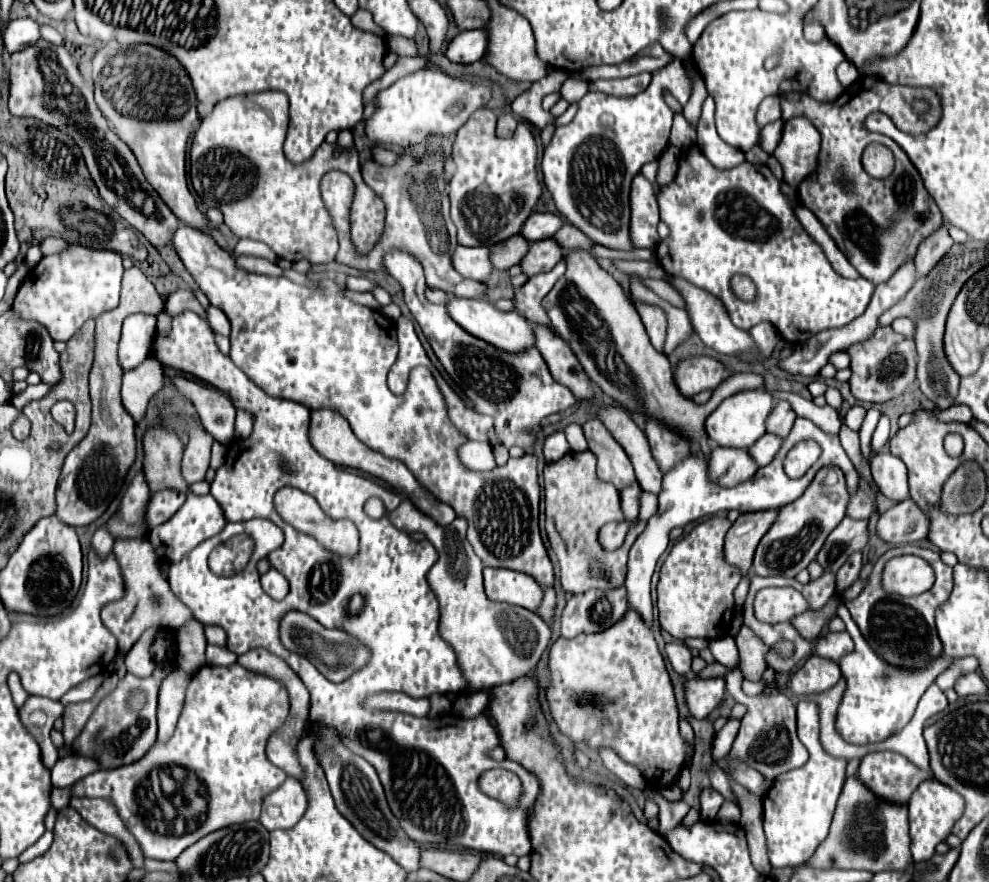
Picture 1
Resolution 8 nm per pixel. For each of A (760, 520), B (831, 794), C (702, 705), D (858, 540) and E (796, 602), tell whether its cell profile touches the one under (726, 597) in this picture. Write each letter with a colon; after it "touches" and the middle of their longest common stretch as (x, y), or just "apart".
A: touches (724, 553)
B: apart
C: apart
D: apart
E: apart

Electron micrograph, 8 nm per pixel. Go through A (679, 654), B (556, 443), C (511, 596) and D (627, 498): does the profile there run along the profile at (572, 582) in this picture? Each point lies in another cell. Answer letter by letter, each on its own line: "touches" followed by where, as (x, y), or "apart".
A: apart
B: touches (558, 459)
C: apart
D: touches (621, 506)

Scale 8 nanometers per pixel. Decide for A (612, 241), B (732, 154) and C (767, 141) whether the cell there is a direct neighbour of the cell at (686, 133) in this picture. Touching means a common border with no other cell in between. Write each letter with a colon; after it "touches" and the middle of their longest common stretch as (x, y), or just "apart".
A: touches (670, 129)
B: touches (697, 135)
C: apart

